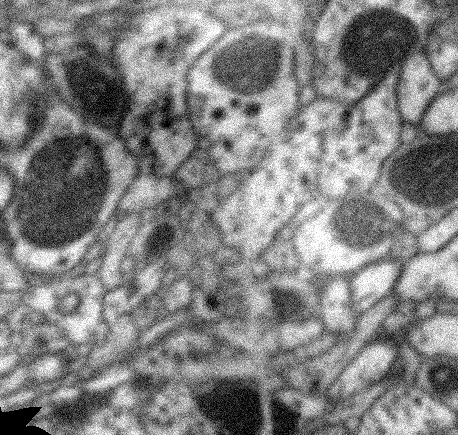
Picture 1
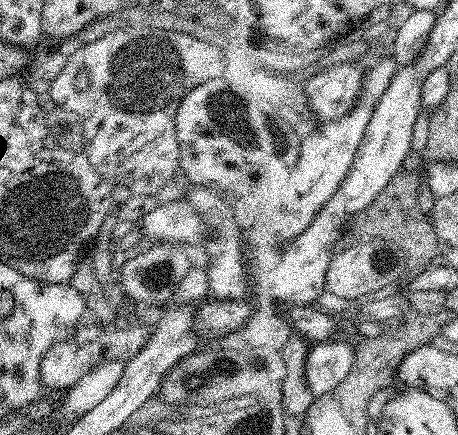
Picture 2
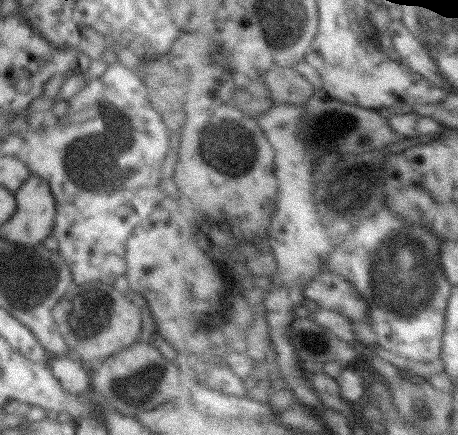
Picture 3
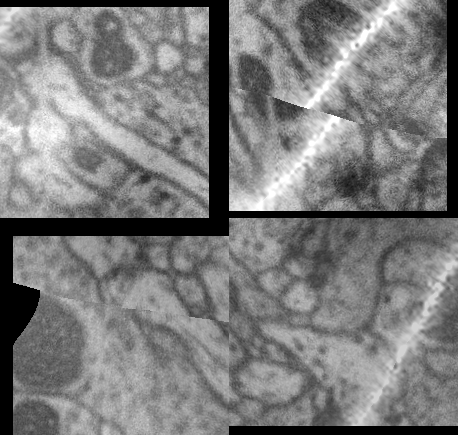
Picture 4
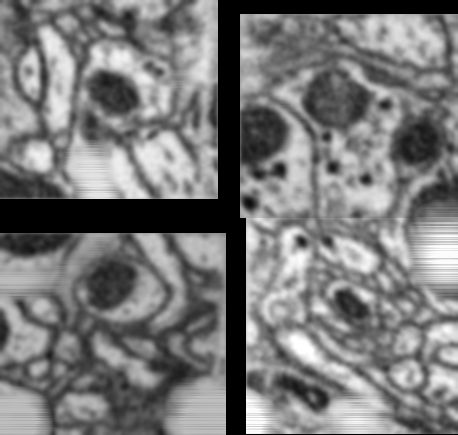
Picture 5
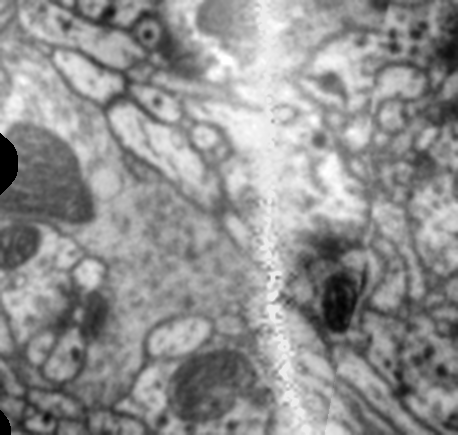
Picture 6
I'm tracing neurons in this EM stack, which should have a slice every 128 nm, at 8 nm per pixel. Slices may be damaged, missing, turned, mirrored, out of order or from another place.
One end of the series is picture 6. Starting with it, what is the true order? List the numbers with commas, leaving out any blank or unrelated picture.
6, 4, 2, 5, 1, 3

